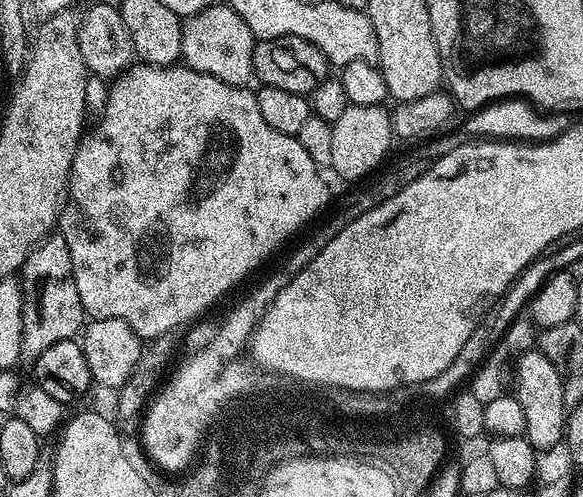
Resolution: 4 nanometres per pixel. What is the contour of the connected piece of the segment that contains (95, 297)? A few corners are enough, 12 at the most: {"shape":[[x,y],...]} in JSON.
{"shape":[[133,62],[62,228],[92,319],[199,320],[328,203],[248,87]]}

